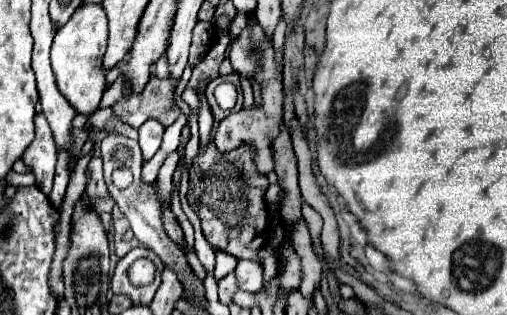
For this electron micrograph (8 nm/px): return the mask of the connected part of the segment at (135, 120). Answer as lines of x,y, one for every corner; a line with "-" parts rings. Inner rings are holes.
154,78
146,84
144,92
132,94
126,100
121,98
112,110
120,116
124,122
128,122
134,128
140,128
142,122
148,118
158,118
164,126
172,126
176,118
182,114
180,100
176,94
180,80
160,80
154,82

